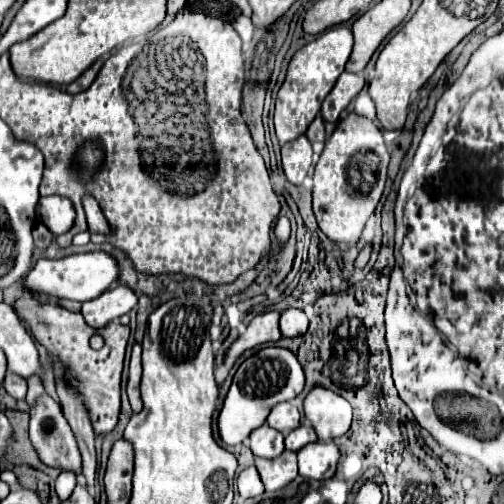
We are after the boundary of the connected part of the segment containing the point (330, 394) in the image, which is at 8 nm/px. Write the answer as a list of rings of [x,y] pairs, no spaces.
[[[316,387],[304,401],[306,419],[318,433],[320,441],[336,439],[350,429],[352,407],[350,403],[330,389]]]

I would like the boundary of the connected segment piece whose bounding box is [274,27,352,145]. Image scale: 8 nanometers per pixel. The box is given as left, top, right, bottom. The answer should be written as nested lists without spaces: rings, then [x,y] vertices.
[[[334,27],[324,31],[318,39],[304,45],[296,51],[288,65],[286,79],[276,97],[276,111],[274,111],[274,127],[280,145],[294,141],[296,137],[304,135],[310,121],[318,115],[324,97],[334,87],[336,79],[344,71],[344,65],[352,53],[352,31],[348,27]]]

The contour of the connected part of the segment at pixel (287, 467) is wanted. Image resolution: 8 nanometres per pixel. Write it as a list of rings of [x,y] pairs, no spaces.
[[[284,451],[276,459],[256,459],[256,469],[260,473],[260,479],[266,487],[266,491],[284,489],[290,481],[294,481],[298,477],[296,453]]]

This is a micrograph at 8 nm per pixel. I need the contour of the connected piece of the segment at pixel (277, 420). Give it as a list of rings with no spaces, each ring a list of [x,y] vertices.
[[[278,403],[268,415],[268,425],[286,435],[300,425],[300,411],[292,403]]]

